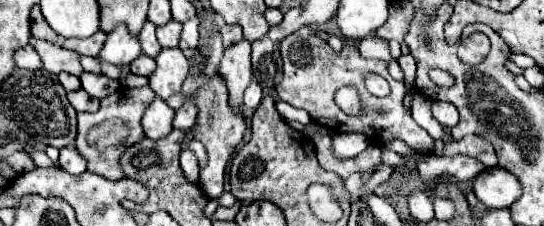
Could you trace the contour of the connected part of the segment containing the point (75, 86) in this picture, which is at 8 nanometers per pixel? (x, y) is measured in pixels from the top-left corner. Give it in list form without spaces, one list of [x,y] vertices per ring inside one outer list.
[[[60,72],[60,74],[58,74],[58,80],[60,80],[60,84],[64,86],[66,92],[70,92],[70,90],[80,90],[80,88],[82,88],[80,78],[78,78],[78,76],[72,76],[72,74],[68,74],[68,72]]]

